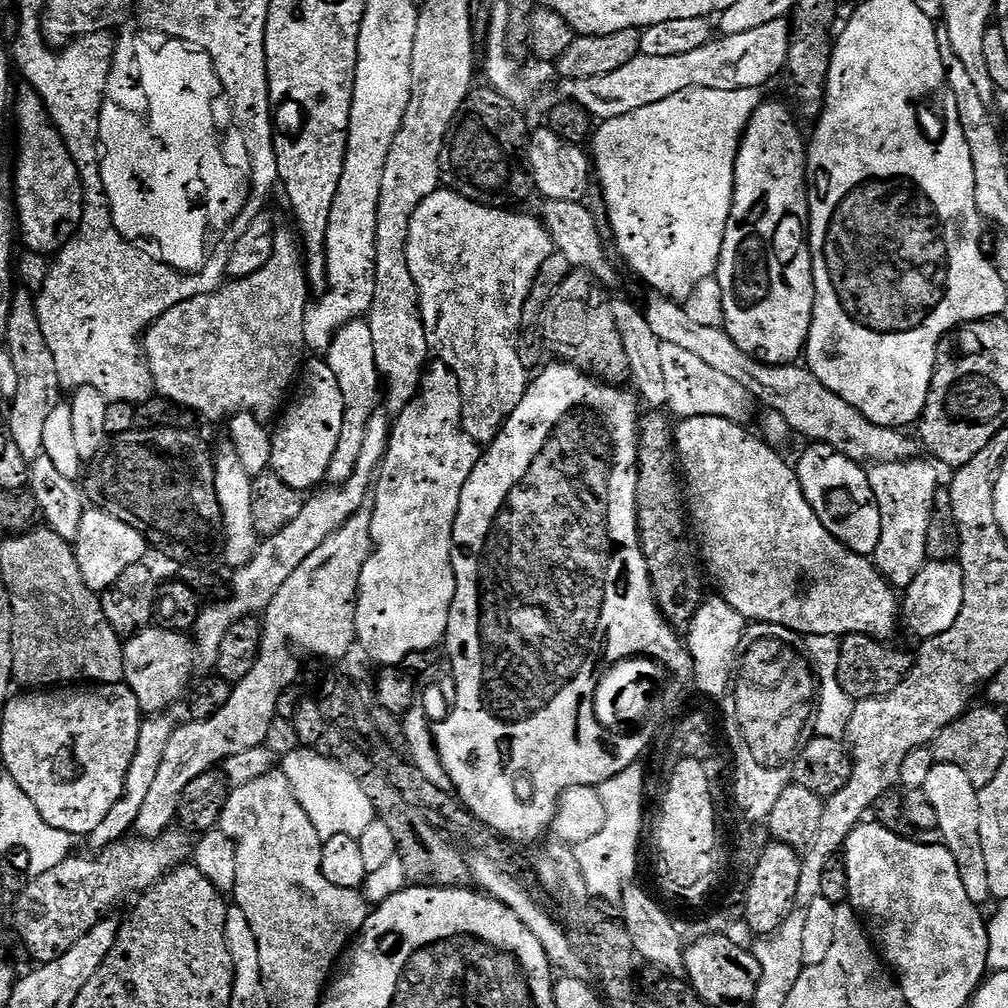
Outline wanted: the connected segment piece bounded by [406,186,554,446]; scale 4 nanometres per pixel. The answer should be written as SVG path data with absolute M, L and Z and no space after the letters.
M444 186L434 194L430 194L430 198L426 198L426 202L422 202L422 206L418 206L418 210L414 210L414 214L410 218L410 238L406 246L406 258L410 266L410 274L414 274L414 282L420 291L420 312L424 316L424 329L428 335L429 349L434 353L435 359L437 356L444 363L441 365L450 370L460 383L460 393L462 394L462 422L460 427L477 444L487 446L504 429L505 422L510 418L510 414L514 414L518 402L522 402L522 398L528 389L530 372L529 369L525 368L520 357L521 349L516 348L516 335L522 332L524 322L522 310L528 300L530 290L534 286L538 270L542 270L542 262L546 262L546 258L552 256L554 249L550 234L544 229L543 223L535 215L532 215L533 217L523 216L520 210L491 208L466 198L461 192L457 192L451 187L448 188Z

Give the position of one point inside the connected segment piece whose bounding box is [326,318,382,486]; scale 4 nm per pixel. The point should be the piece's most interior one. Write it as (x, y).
(351, 355)

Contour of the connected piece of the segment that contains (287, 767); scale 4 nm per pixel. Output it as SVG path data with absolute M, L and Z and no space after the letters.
M296 746L293 752L284 756L282 771L290 782L294 798L310 818L321 841L334 838L338 834L359 838L362 830L366 830L366 826L370 826L370 822L378 818L377 805L366 798L358 778L347 772L339 759L331 760L316 751L320 750L312 746Z

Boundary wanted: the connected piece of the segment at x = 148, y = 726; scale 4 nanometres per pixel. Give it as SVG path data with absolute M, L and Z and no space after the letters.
M152 714L141 723L138 734L138 750L130 762L130 770L126 774L122 798L118 798L118 802L114 802L110 814L106 814L106 818L102 818L101 824L87 836L86 844L92 847L89 849L109 848L112 844L125 839L135 829L136 819L142 811L146 797L148 797L150 785L158 774L158 766L162 766L162 754L166 754L166 746L172 737L173 727L174 721L168 717L168 714Z

